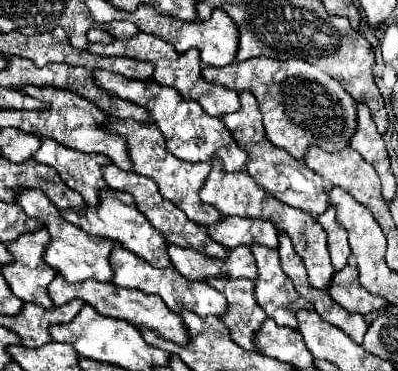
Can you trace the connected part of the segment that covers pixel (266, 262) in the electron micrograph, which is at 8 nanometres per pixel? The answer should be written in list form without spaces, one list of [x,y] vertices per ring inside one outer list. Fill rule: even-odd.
[[[253,245],[251,251],[259,267],[259,277],[255,281],[257,303],[271,319],[275,319],[277,325],[287,325],[295,329],[297,309],[313,309],[313,305],[301,299],[289,277],[285,277],[281,269],[281,259],[277,257],[275,249]]]

